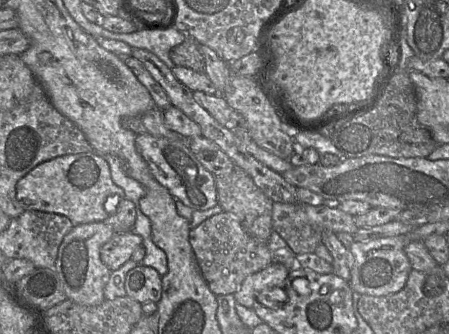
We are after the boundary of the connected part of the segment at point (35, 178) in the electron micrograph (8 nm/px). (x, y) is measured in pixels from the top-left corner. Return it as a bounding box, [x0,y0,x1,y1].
[16,150,125,226]

